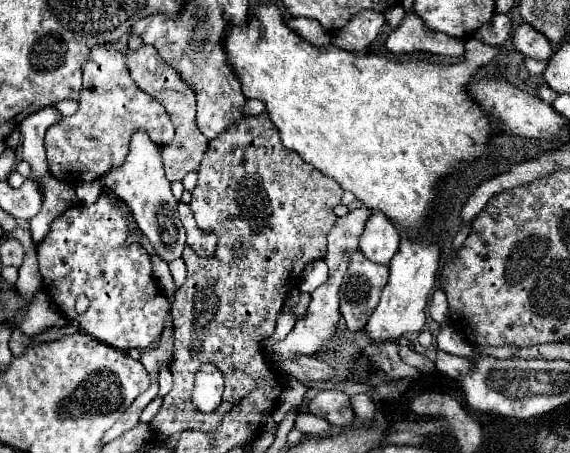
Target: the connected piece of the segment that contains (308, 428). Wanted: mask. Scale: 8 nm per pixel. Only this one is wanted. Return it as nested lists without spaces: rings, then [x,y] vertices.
[[[306,413],[298,415],[294,427],[310,437],[326,437],[330,433],[330,423],[326,419],[316,415],[306,415]]]

